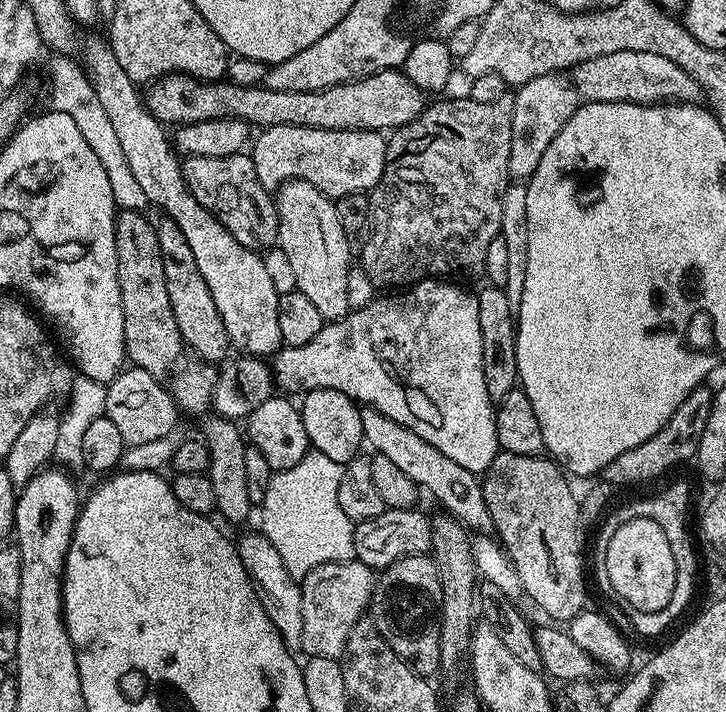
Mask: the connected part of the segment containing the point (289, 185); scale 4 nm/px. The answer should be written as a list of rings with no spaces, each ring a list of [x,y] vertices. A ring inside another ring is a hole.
[[[287,180],[280,185],[274,199],[276,213],[280,219],[278,247],[286,254],[286,258],[290,258],[290,267],[294,269],[296,279],[296,291],[306,294],[306,298],[314,302],[318,314],[322,314],[325,322],[341,320],[350,311],[347,304],[346,282],[348,273],[354,267],[354,252],[348,249],[350,236],[349,233],[342,230],[342,222],[338,222],[338,210],[333,197],[322,194],[305,180]]]

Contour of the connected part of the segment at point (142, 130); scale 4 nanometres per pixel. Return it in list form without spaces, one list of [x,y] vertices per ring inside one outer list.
[[[103,35],[85,38],[82,63],[94,86],[98,102],[102,102],[102,110],[106,110],[106,118],[110,118],[110,126],[114,126],[114,134],[118,134],[122,154],[126,154],[126,162],[130,162],[130,171],[133,172],[138,186],[142,186],[142,194],[146,194],[149,205],[157,204],[167,219],[175,220],[178,230],[182,230],[182,234],[185,235],[186,242],[190,242],[194,262],[198,262],[198,270],[202,273],[202,278],[206,278],[206,286],[210,286],[210,294],[214,298],[214,306],[218,306],[218,314],[222,314],[222,322],[226,326],[231,347],[241,348],[240,352],[249,357],[268,358],[279,352],[282,347],[278,330],[280,293],[274,290],[274,285],[270,282],[263,255],[259,251],[242,246],[242,242],[238,242],[238,238],[234,238],[234,234],[230,234],[230,230],[226,230],[226,226],[222,226],[222,222],[218,222],[218,218],[214,218],[214,214],[210,214],[210,210],[206,210],[206,206],[202,206],[198,198],[194,198],[194,194],[188,192],[184,170],[174,151],[173,141],[169,133],[168,136],[164,133],[167,132],[165,125],[153,118],[136,81],[128,77],[122,66],[118,66],[118,58],[114,58],[114,50]]]

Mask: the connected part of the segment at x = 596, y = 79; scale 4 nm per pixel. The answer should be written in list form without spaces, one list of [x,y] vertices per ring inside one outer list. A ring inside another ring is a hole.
[[[617,50],[615,54],[590,58],[571,69],[570,79],[581,101],[590,104],[631,102],[660,106],[665,102],[675,102],[680,106],[688,106],[699,101],[702,96],[698,82],[694,82],[694,78],[690,78],[682,66],[674,66],[674,62],[670,62],[670,58],[662,58],[662,54],[646,54],[638,50]]]

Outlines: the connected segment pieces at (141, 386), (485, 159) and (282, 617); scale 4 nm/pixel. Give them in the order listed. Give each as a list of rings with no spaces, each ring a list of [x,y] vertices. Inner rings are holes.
[[[135,366],[125,367],[106,385],[106,410],[104,415],[114,422],[115,428],[122,433],[125,445],[142,446],[142,442],[154,442],[166,438],[177,431],[176,416],[178,409],[171,391],[164,388],[157,377],[146,374],[146,370]]]
[[[506,94],[502,98],[494,98],[494,102],[474,102],[471,98],[464,100],[444,100],[441,104],[429,103],[424,113],[411,124],[403,124],[387,137],[388,149],[384,173],[377,184],[372,187],[368,196],[368,226],[363,237],[364,249],[358,252],[358,260],[364,272],[369,276],[377,289],[400,290],[405,286],[416,286],[421,282],[431,282],[441,278],[449,282],[468,282],[464,280],[481,279],[486,266],[486,250],[490,250],[490,242],[500,235],[502,222],[502,194],[508,189],[510,177],[510,122],[514,122],[514,95]]]
[[[263,531],[248,532],[238,540],[236,549],[242,558],[242,566],[246,566],[248,576],[252,579],[254,590],[258,594],[258,602],[262,602],[262,610],[266,610],[266,618],[274,622],[274,630],[286,642],[286,646],[293,650],[299,649],[302,642],[302,594],[297,577],[286,570],[286,562],[282,562],[281,555],[266,538]]]

